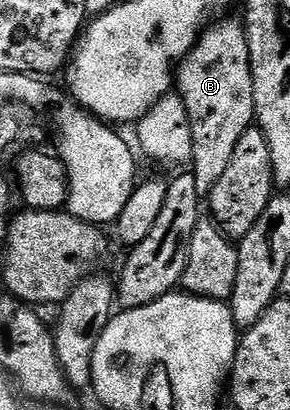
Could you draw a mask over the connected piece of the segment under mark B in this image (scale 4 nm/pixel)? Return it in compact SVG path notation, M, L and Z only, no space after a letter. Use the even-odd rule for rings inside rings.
M220 18L204 28L189 55L177 65L173 77L177 95L185 102L189 126L193 130L193 154L189 170L195 175L197 194L210 197L221 174L233 162L241 134L255 124L253 74L249 62L249 42L242 19Z

